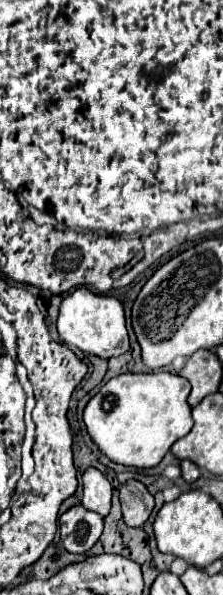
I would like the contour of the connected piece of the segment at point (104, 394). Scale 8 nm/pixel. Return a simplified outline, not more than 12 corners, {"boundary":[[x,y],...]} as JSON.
{"boundary":[[121,373],[83,421],[115,463],[155,467],[193,427],[177,373]]}

